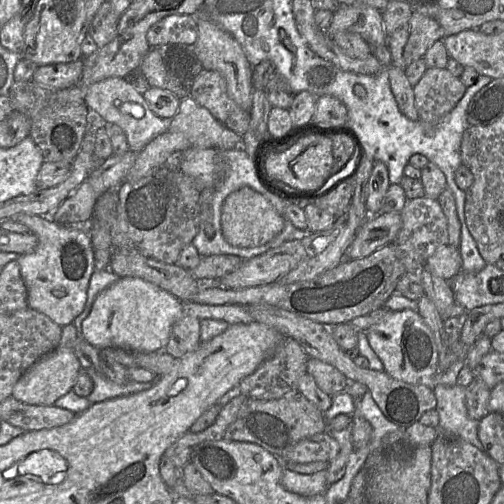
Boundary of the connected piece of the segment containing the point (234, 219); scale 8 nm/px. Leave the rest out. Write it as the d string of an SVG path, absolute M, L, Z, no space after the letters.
M241 187L230 193L221 210L221 230L225 240L232 246L252 248L273 239L284 227L283 217L270 201L251 187Z

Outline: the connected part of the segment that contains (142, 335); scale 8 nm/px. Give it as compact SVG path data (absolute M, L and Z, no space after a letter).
M120 277L95 298L81 325L82 338L102 348L122 348L133 352L162 351L173 324L184 315L183 301L158 286L135 277Z

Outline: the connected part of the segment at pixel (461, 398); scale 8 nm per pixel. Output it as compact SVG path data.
M438 384L434 388L436 410L439 415L438 429L450 438L462 439L482 450L478 438L480 420L471 419L466 407L466 387Z

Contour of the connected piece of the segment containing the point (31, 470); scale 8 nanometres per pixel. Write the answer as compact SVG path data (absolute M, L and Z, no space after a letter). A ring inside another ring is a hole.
M51 450L34 452L21 462L21 473L28 476L35 476L48 484L60 483L60 475L66 469L66 460L57 452Z

